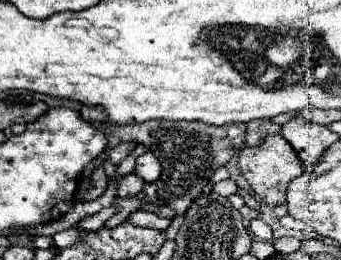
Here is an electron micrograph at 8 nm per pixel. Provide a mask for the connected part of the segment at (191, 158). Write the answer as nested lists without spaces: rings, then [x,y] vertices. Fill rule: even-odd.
[[[83,105],[79,113],[89,123],[103,123],[103,125],[97,125],[97,129],[107,137],[107,147],[103,149],[103,153],[99,153],[95,161],[91,161],[86,166],[79,188],[86,190],[89,187],[93,169],[103,165],[103,161],[107,159],[107,153],[115,145],[137,141],[145,145],[151,153],[155,153],[157,159],[161,161],[163,173],[159,181],[155,181],[155,187],[159,197],[167,203],[167,207],[177,211],[177,215],[183,215],[191,207],[191,203],[203,191],[207,191],[213,173],[245,147],[245,129],[247,129],[245,125],[215,127],[215,125],[203,125],[203,121],[145,121],[145,123],[133,123],[133,125],[109,125],[105,119],[105,113],[99,107]]]

